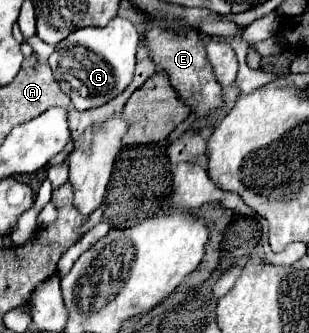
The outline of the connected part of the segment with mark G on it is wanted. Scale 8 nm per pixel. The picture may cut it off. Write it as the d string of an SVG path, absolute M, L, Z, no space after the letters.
M114 17L106 27L84 27L60 41L50 55L50 67L60 89L72 99L78 111L100 107L120 95L134 77L136 49L142 37L138 29L122 17Z

